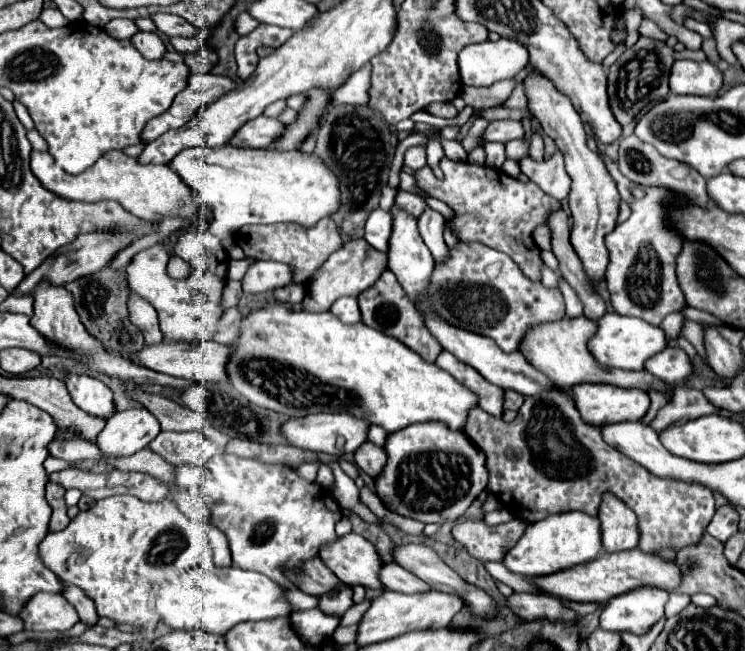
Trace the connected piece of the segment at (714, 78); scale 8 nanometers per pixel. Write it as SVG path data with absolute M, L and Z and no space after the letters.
M677 60L671 70L669 88L673 94L695 94L695 96L715 96L723 86L721 70L705 62Z

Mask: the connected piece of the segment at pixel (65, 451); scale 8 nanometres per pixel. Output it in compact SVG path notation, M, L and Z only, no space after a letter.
M53 440L51 446L51 456L53 458L61 458L61 460L67 460L67 462L73 462L73 460L85 460L85 458L97 458L97 460L103 460L101 454L97 454L97 448L93 442L67 442L67 440Z

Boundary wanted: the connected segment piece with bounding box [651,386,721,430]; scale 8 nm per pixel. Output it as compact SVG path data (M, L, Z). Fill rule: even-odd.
M675 386L673 402L663 406L657 414L657 418L651 422L651 428L665 430L669 424L677 420L695 420L707 414L719 414L721 408L713 406L701 390L687 388L687 386Z

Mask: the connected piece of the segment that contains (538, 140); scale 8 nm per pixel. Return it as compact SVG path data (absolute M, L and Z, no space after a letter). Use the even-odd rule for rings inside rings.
M539 134L531 136L531 146L529 146L529 156L533 160L543 160L543 138Z

